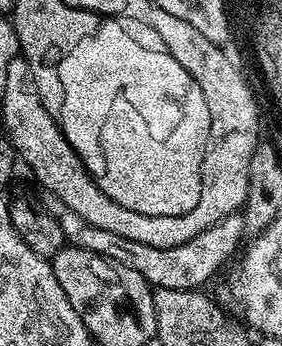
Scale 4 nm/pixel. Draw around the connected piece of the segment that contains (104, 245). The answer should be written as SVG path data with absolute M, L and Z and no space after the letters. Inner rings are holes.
M43 191L40 196L44 210L60 222L60 230L64 230L67 245L92 250L96 254L104 254L131 270L136 270L154 288L167 288L168 290L198 290L206 284L236 253L243 247L242 236L247 233L246 223L240 214L235 214L216 222L216 226L208 226L192 238L192 242L184 242L184 246L171 248L157 248L156 246L143 246L140 242L132 242L128 238L120 238L120 234L111 234L109 230L100 230L100 226L92 226L92 222L84 222L76 210L68 210L56 194Z

